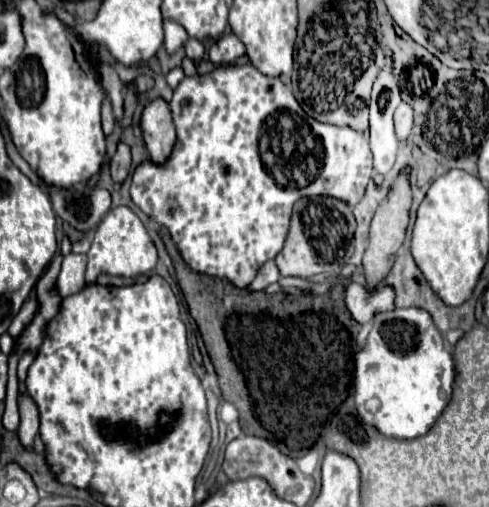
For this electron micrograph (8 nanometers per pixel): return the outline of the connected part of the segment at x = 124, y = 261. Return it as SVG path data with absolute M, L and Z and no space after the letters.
M116 206L104 216L104 220L100 222L100 228L96 228L94 232L92 248L88 250L86 284L94 284L100 274L136 278L138 274L152 272L156 266L156 260L158 260L156 246L150 240L142 220L128 206Z

